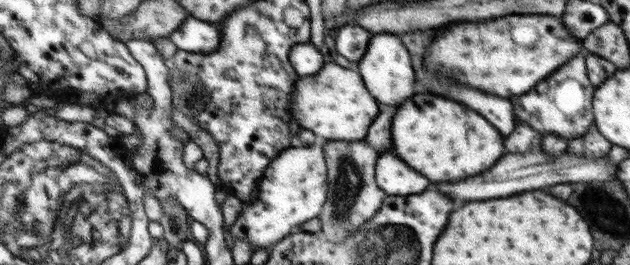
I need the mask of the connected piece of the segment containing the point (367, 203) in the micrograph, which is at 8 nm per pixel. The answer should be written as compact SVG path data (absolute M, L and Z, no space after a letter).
M328 140L321 141L326 158L328 172L328 194L318 216L321 222L321 231L324 239L340 243L346 235L366 221L370 221L386 198L384 190L376 184L375 166L378 160L378 151L367 142Z

